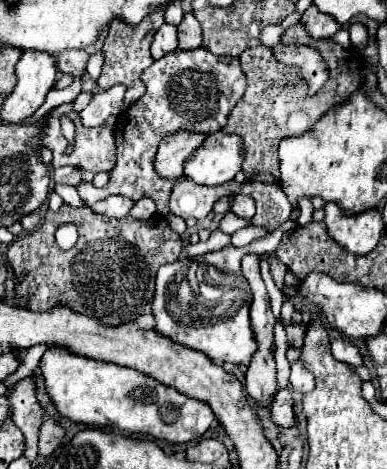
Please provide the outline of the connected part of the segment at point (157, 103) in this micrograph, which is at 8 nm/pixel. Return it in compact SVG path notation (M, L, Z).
M174 49L162 59L154 61L142 73L142 81L146 85L144 97L122 111L114 127L118 155L116 165L110 171L110 181L100 189L92 183L80 183L76 187L80 199L88 207L92 207L100 199L106 199L108 195L122 195L132 201L152 197L158 205L158 211L166 215L168 195L174 181L156 177L156 171L152 169L158 143L166 135L172 135L176 131L192 131L202 135L220 131L226 123L228 113L246 89L246 77L240 69L240 61L236 57L216 57L206 49Z

